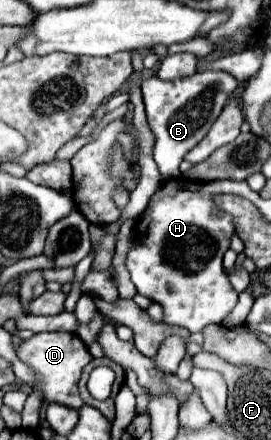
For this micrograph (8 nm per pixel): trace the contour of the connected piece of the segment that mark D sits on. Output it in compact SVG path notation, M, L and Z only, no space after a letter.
M35 333L29 341L23 341L21 347L17 349L17 357L29 365L33 369L33 373L37 375L37 391L43 393L43 401L47 403L65 403L65 407L73 407L73 409L81 409L85 403L77 391L77 381L81 377L81 369L93 359L87 345L75 335L75 333Z

